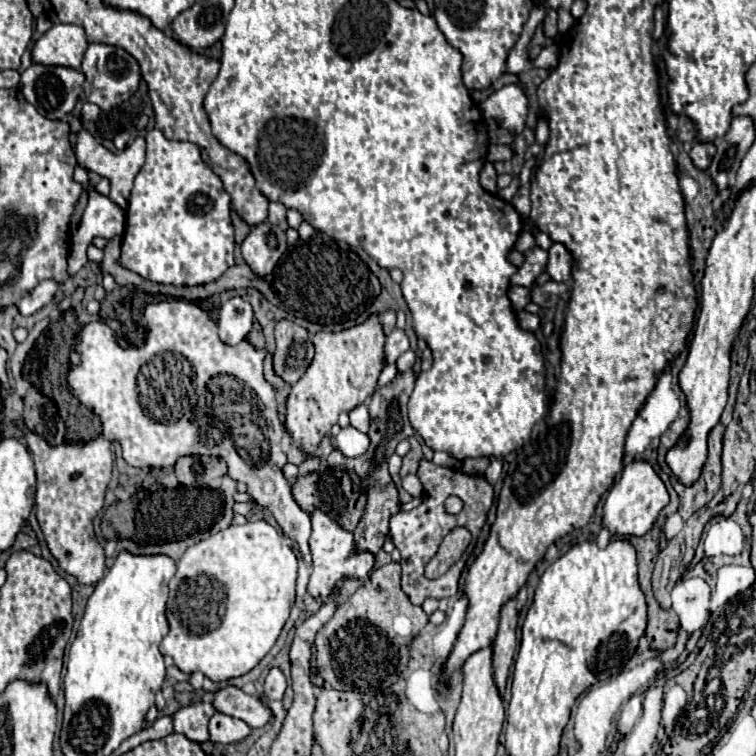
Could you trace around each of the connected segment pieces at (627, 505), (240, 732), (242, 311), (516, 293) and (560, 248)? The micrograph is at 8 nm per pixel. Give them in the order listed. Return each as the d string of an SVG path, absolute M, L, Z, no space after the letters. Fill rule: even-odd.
M633 460L623 468L621 480L611 488L605 508L603 508L603 522L609 532L619 536L641 536L645 534L653 522L657 520L659 512L669 504L669 492L647 460Z
M215 714L209 722L211 742L221 742L221 744L241 742L249 732L251 732L251 728L243 720L237 720L237 718L231 718L225 714Z
M233 296L221 306L219 338L225 344L241 342L249 334L251 324L253 324L253 310L245 298Z
M511 286L511 288L509 288L509 300L511 300L513 310L523 310L525 304L531 300L530 288Z
M553 242L549 248L549 260L547 260L547 272L553 280L567 282L571 278L571 254L565 250L563 244Z

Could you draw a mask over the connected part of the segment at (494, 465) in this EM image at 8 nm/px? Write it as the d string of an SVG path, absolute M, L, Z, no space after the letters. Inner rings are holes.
M491 458L491 462L485 471L485 478L489 483L493 484L501 478L502 468L503 464L501 460L497 460L497 458Z

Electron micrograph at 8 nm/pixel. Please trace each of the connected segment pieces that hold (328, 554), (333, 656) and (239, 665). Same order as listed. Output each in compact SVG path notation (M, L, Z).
M313 510L311 512L311 538L309 538L309 548L313 556L313 574L307 584L307 592L313 598L327 598L333 588L337 586L339 580L365 580L369 572L375 566L375 554L367 550L357 550L353 532L345 530L337 520L329 518L323 510Z
M397 562L373 570L367 582L317 632L317 668L331 688L377 692L397 682L405 672L407 646L425 628L429 616L421 606L411 604L409 596L399 588L399 578L401 566Z
M265 520L247 522L243 526L231 524L229 528L219 530L217 534L193 544L181 556L177 572L169 582L169 634L163 638L159 650L165 656L171 656L181 672L189 674L199 670L213 682L247 674L277 642L289 618L291 604L295 602L295 580L297 558L291 546Z

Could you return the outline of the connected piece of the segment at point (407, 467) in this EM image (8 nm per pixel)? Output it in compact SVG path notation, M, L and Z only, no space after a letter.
M411 436L409 438L409 442L411 442L411 450L403 456L403 466L401 466L401 476L405 476L405 474L415 474L417 470L419 470L419 462L423 460L423 452L421 452L421 444L419 444L419 440L415 438L415 436Z

